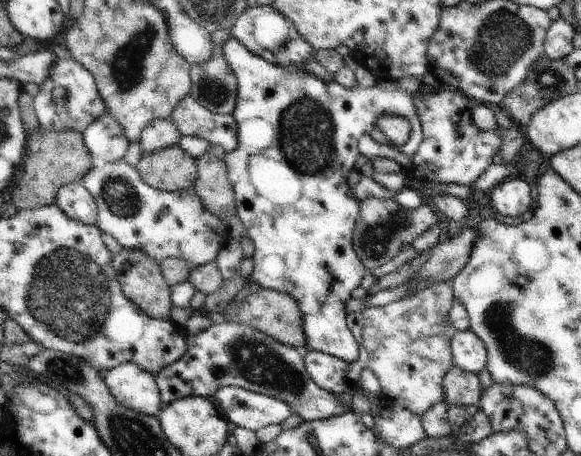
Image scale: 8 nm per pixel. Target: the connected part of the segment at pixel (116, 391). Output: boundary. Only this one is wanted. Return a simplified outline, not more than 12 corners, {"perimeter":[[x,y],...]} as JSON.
{"perimeter":[[124,362],[103,375],[118,404],[158,416],[153,374]]}

